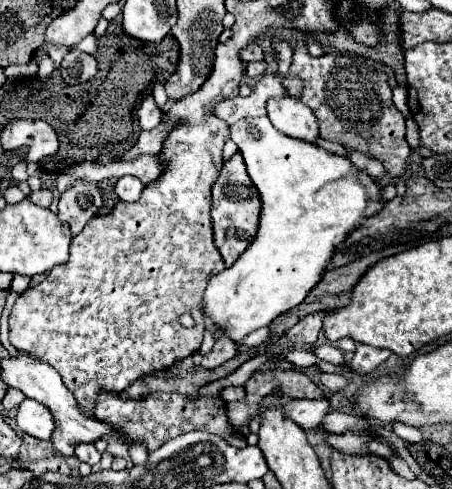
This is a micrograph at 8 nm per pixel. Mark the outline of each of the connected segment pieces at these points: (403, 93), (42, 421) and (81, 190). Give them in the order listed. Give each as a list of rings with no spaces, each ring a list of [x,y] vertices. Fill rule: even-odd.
[[[401,85],[393,87],[393,103],[403,113],[405,119],[411,117],[411,111],[409,111],[409,105],[407,105],[407,89],[405,87],[401,87]]]
[[[25,399],[17,409],[17,425],[21,431],[37,437],[37,439],[51,439],[51,433],[55,431],[55,419],[51,417],[51,411],[33,399]]]
[[[77,183],[59,199],[59,219],[69,225],[71,235],[79,235],[85,223],[99,213],[103,205],[101,191],[95,183]]]

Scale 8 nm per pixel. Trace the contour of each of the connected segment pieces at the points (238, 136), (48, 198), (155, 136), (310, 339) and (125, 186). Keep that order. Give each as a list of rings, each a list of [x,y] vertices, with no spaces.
[[[251,117],[237,121],[235,125],[231,125],[231,139],[237,143],[243,155],[247,175],[259,191],[263,209],[259,213],[259,233],[249,249],[239,255],[239,261],[235,261],[235,265],[209,279],[203,313],[233,341],[241,341],[251,331],[267,327],[281,313],[297,307],[321,281],[331,257],[335,255],[337,245],[345,241],[349,233],[357,229],[357,225],[379,213],[385,201],[381,197],[381,185],[367,173],[355,169],[355,165],[347,157],[329,153],[319,145],[311,145],[307,141],[279,133],[271,125],[269,117]]]
[[[41,189],[41,191],[33,191],[29,199],[31,199],[35,205],[49,207],[49,205],[51,205],[51,201],[53,201],[53,195],[51,195],[51,191],[45,191],[45,189]]]
[[[163,121],[161,125],[157,125],[155,129],[151,131],[143,131],[139,135],[139,143],[123,155],[121,161],[129,161],[137,155],[143,155],[143,153],[149,153],[149,155],[157,155],[159,149],[163,149],[163,133],[167,133],[167,129],[171,129],[171,125],[177,125],[179,121]]]
[[[321,311],[321,313],[313,313],[313,315],[307,315],[305,319],[301,319],[297,325],[293,325],[289,331],[287,331],[287,339],[292,343],[309,343],[313,345],[317,341],[317,335],[323,327],[323,317],[331,313],[331,311]]]
[[[131,175],[127,177],[121,177],[117,183],[115,183],[115,193],[119,199],[123,201],[137,201],[141,197],[141,191],[143,191],[143,183]]]

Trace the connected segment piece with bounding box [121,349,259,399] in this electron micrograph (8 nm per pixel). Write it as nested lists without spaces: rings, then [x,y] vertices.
[[[251,349],[249,353],[237,353],[233,359],[225,361],[223,365],[219,365],[215,369],[203,369],[201,365],[197,367],[191,357],[185,357],[183,361],[177,361],[175,365],[167,367],[167,371],[139,377],[135,383],[131,383],[121,393],[121,399],[139,399],[139,397],[147,397],[153,391],[171,391],[171,393],[175,391],[175,393],[183,393],[183,395],[197,395],[197,391],[201,387],[205,387],[211,381],[217,381],[221,377],[227,377],[241,363],[255,357],[257,353],[259,353],[259,349]]]

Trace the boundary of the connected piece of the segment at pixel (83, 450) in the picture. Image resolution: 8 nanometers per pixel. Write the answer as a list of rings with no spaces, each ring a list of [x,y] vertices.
[[[83,443],[83,445],[77,445],[75,449],[75,455],[79,461],[83,463],[89,463],[89,465],[97,465],[101,461],[101,453],[95,449],[95,445],[91,443]]]

